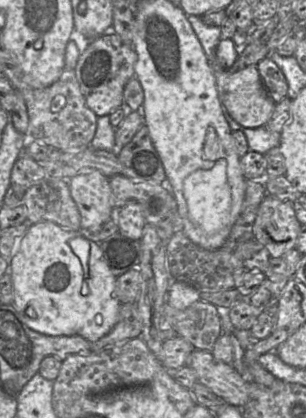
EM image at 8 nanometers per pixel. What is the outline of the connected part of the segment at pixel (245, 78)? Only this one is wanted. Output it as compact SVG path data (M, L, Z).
M212 63L212 69L216 72L215 79L221 104L237 123L243 128L258 128L268 124L275 103L269 97L256 65L230 72L221 68L219 63Z

